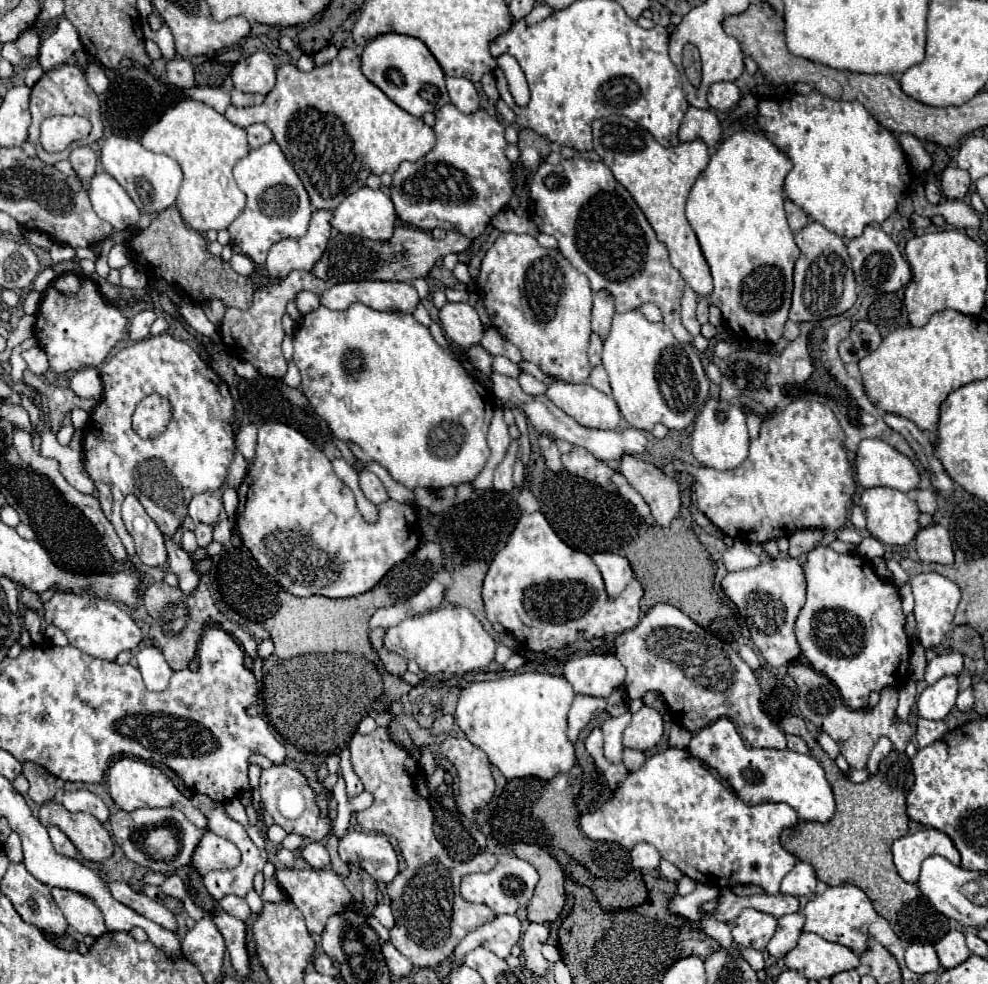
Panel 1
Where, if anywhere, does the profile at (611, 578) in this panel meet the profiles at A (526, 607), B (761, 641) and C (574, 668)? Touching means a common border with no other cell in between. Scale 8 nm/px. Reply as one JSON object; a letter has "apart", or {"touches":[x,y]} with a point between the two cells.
{"A":{"touches":[603,581]},"B":"apart","C":"apart"}

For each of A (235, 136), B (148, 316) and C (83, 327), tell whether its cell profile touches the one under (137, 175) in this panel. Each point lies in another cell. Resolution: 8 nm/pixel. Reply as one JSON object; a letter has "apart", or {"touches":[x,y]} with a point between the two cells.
{"A":{"touches":[172,159]},"B":"apart","C":"apart"}

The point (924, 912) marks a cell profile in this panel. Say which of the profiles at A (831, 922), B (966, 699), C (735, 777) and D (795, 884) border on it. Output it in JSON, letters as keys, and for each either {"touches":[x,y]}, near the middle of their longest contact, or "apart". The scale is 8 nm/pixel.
{"A":{"touches":[862,891]},"B":"apart","C":{"touches":[831,790]},"D":{"touches":[812,867]}}

